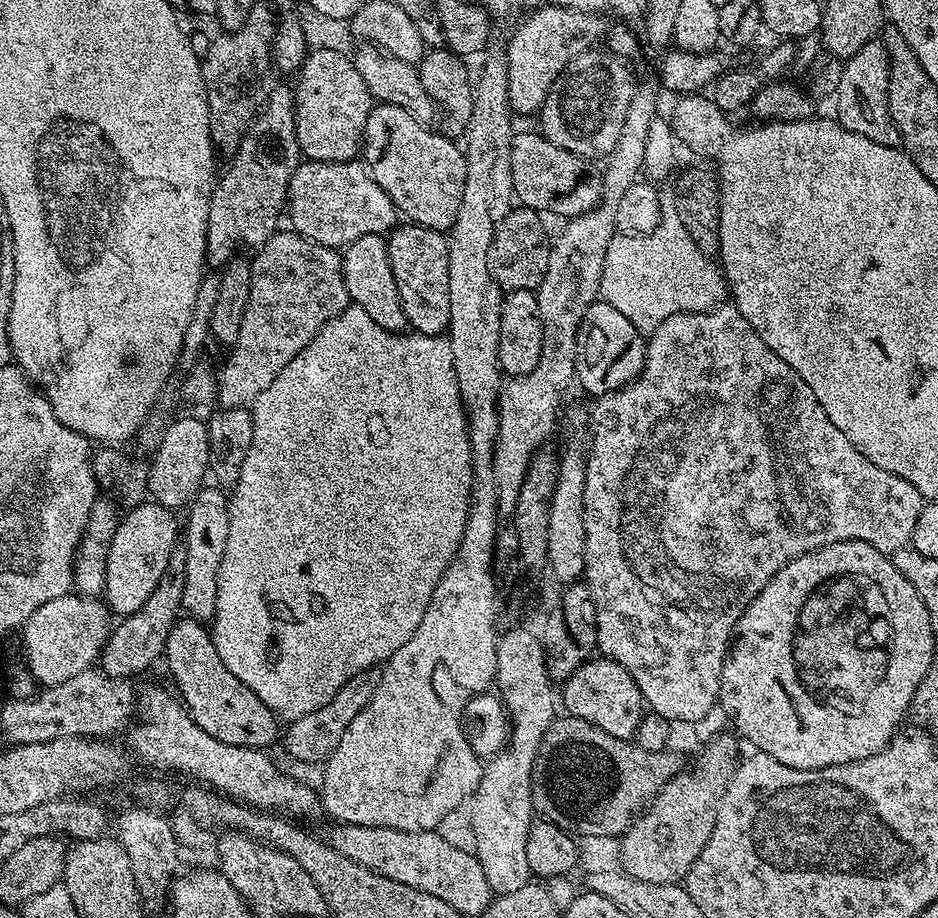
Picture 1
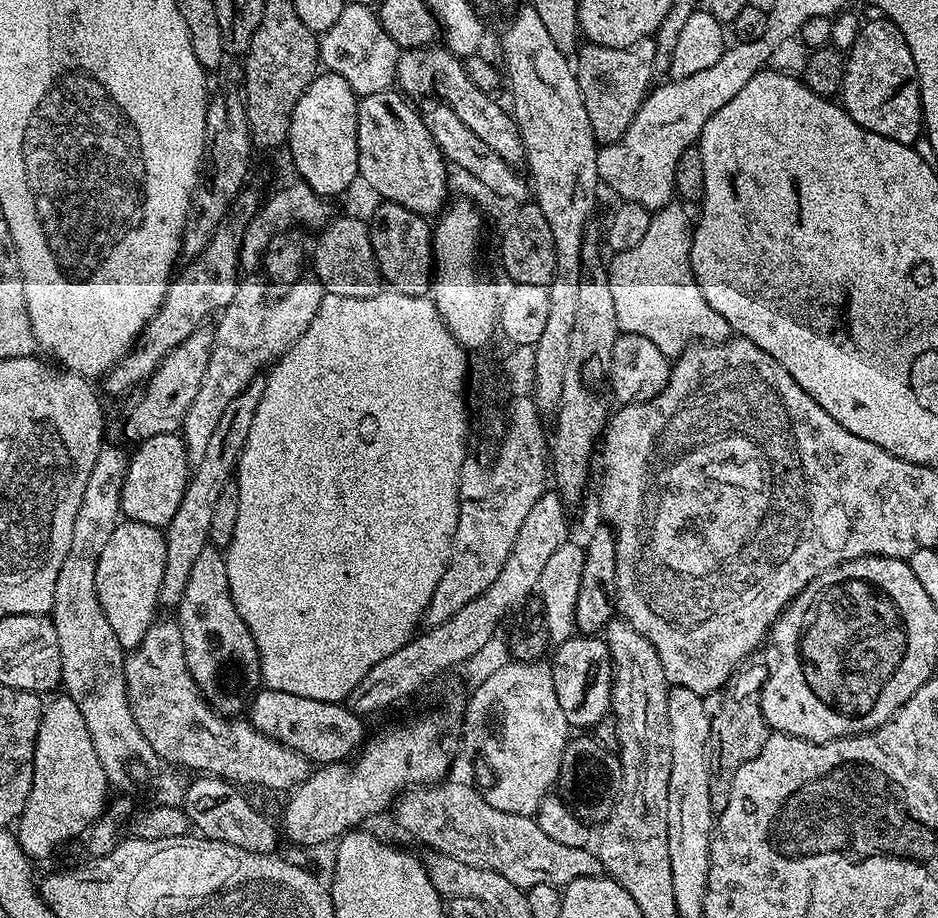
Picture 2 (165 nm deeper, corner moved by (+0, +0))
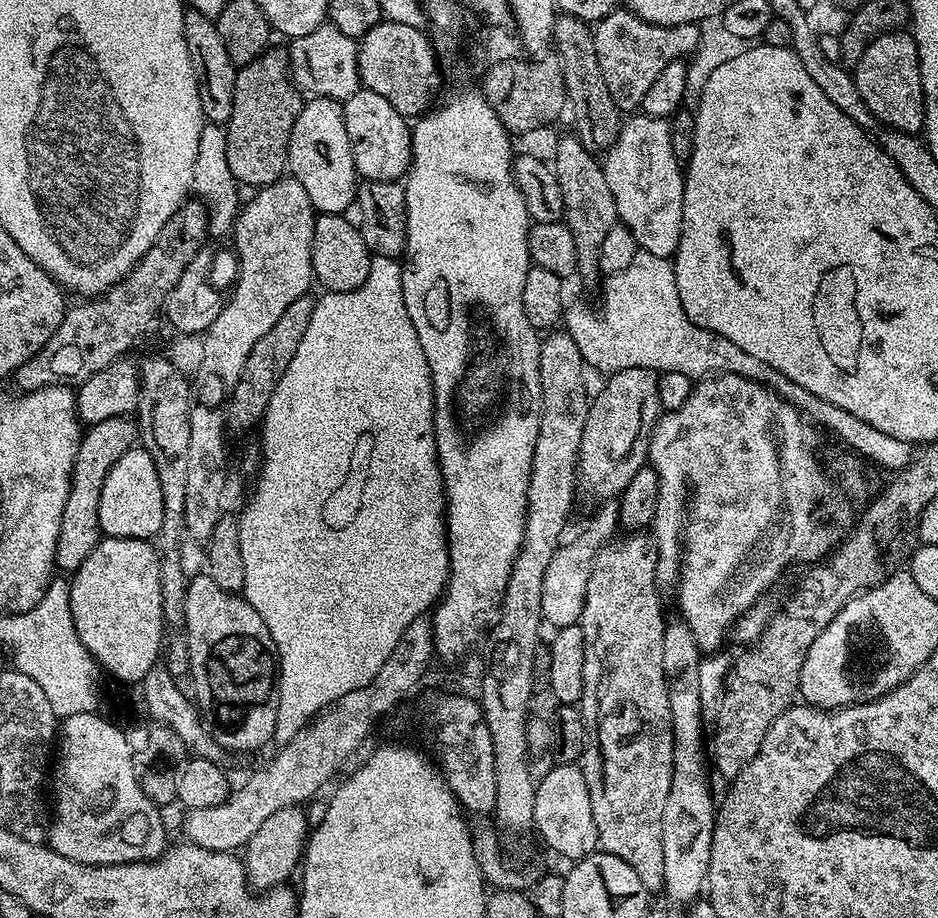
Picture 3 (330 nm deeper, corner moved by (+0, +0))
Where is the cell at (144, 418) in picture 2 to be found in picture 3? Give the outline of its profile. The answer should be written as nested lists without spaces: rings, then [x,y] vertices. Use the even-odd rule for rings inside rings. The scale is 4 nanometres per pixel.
[[[126,416],[106,418],[102,422],[91,425],[81,435],[78,454],[72,471],[72,489],[66,498],[66,506],[62,510],[62,526],[58,534],[56,547],[57,569],[65,568],[68,574],[86,562],[90,550],[102,539],[100,519],[98,518],[98,502],[102,494],[102,482],[106,482],[106,474],[114,467],[114,462],[126,454],[126,450],[134,447],[138,440],[138,425],[135,419]]]

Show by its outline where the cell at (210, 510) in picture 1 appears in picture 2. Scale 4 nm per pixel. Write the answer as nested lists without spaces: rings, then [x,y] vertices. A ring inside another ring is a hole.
[[[209,546],[198,554],[186,590],[178,605],[178,623],[186,650],[186,662],[200,693],[225,718],[236,718],[245,711],[250,697],[261,687],[260,655],[254,634],[242,622],[230,594],[226,574],[226,556],[221,549]]]

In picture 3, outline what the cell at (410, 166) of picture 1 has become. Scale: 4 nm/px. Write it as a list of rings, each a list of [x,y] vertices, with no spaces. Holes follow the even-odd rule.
[[[361,87],[349,100],[343,101],[346,138],[350,138],[350,154],[354,154],[357,177],[365,181],[399,181],[412,167],[412,129],[409,121],[382,94]]]

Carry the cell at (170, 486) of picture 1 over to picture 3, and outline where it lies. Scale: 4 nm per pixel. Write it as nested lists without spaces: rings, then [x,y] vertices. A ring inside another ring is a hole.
[[[134,446],[114,462],[106,482],[102,482],[102,494],[98,502],[100,530],[104,536],[114,538],[138,538],[151,541],[162,530],[163,498],[154,459],[143,446]]]

